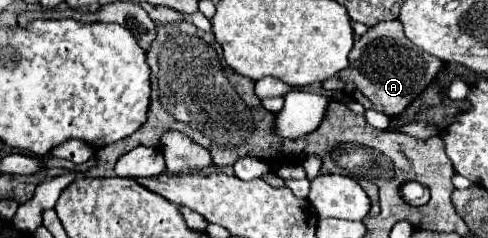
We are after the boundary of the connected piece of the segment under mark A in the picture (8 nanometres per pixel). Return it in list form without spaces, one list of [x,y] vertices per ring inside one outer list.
[[[400,20],[380,22],[370,28],[362,38],[354,42],[348,60],[348,68],[338,72],[336,78],[326,80],[324,88],[342,90],[356,102],[360,102],[364,108],[384,112],[386,116],[398,116],[400,112],[404,112],[404,108],[414,98],[418,98],[424,88],[430,86],[430,82],[444,66],[442,60],[428,56],[424,50],[406,40]]]

